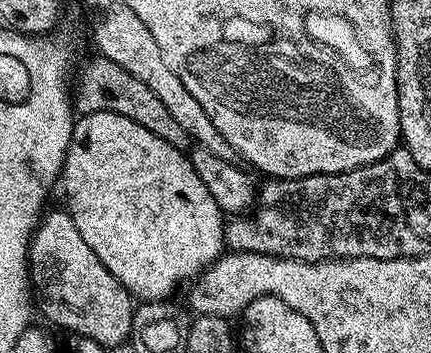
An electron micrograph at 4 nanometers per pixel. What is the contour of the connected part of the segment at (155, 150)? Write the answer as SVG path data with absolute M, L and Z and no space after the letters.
M108 110L107 112L95 112L78 117L73 123L73 135L65 153L65 164L61 168L60 181L63 186L65 182L65 194L69 197L67 212L75 220L75 228L79 228L83 240L87 240L91 252L95 252L95 256L99 256L99 260L103 260L106 268L129 289L134 299L168 299L172 295L169 293L180 282L186 281L185 283L188 283L190 280L196 279L206 268L213 265L223 253L226 219L222 215L219 204L215 204L211 192L207 192L203 180L199 180L192 161L182 151L175 149L171 144L167 144L167 140L159 140L159 136L147 132L147 128L135 124L135 120L127 120L127 116L119 116Z

